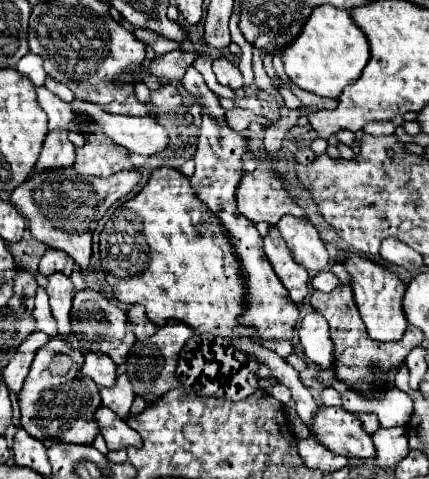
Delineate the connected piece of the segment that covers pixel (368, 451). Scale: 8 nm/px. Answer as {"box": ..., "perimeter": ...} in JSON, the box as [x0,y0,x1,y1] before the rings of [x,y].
{"box":[313,406,375,458],"perimeter":[[[321,406],[313,416],[313,436],[331,452],[347,458],[373,458],[375,448],[371,436],[363,430],[357,414],[349,414],[339,406]]]}

